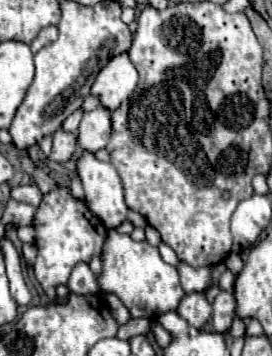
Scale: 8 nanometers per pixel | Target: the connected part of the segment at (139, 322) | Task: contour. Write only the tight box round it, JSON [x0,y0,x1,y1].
[116,318,152,340]

